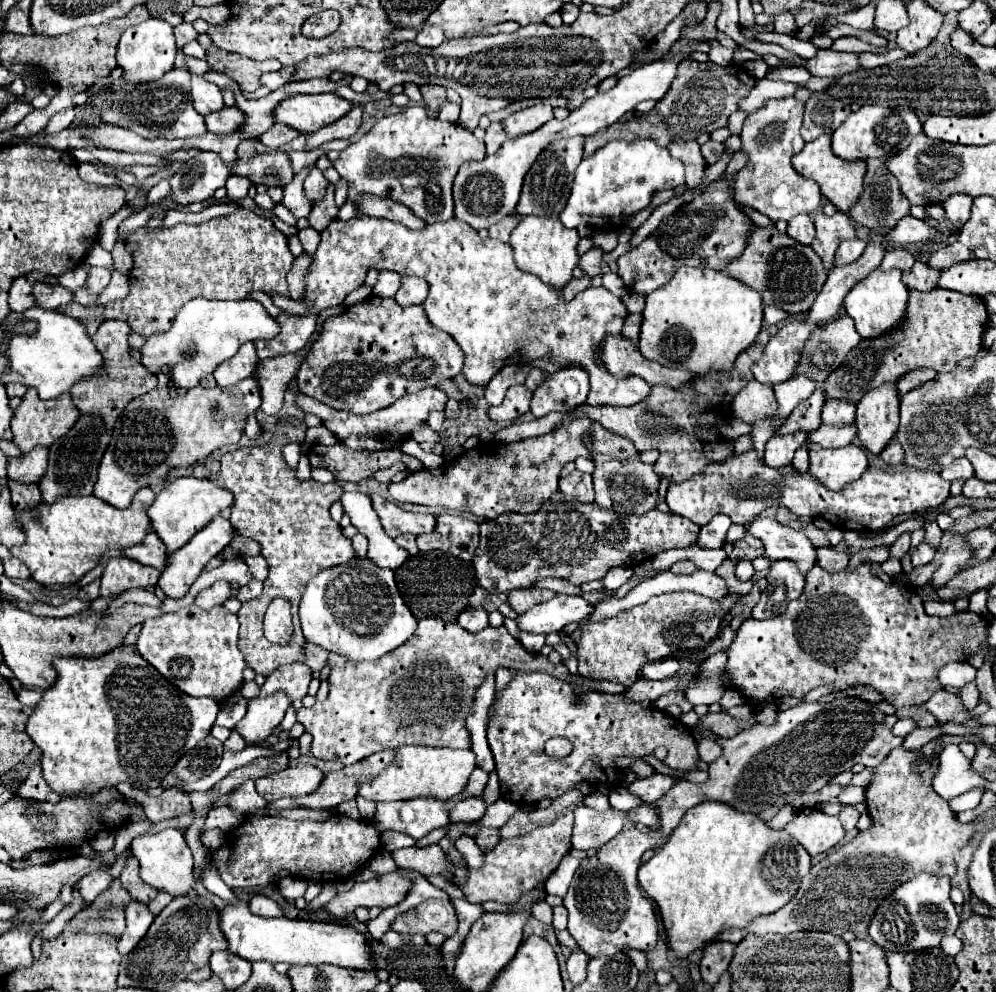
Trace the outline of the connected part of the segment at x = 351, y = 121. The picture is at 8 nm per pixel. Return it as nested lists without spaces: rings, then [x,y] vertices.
[[[354,106],[344,118],[340,118],[338,122],[330,124],[330,126],[324,126],[316,132],[312,132],[308,136],[308,142],[306,142],[306,152],[322,146],[324,142],[330,142],[330,140],[336,140],[336,138],[352,138],[358,128],[362,124],[362,106]]]

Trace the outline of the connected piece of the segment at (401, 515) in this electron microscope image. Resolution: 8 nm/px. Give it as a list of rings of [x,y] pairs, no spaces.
[[[372,494],[370,498],[372,498],[372,506],[390,538],[396,538],[400,534],[414,534],[414,536],[428,534],[436,526],[436,516],[432,516],[432,514],[406,512],[400,506],[384,500],[378,494]]]

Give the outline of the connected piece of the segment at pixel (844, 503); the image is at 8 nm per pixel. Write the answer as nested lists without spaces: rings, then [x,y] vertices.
[[[750,450],[742,456],[732,456],[726,462],[720,464],[710,464],[702,474],[696,474],[692,478],[688,478],[682,484],[672,484],[668,488],[666,494],[666,504],[670,506],[672,512],[692,520],[698,526],[704,526],[712,520],[712,516],[716,514],[726,514],[732,518],[734,524],[750,524],[756,516],[760,516],[764,510],[768,510],[770,506],[786,506],[792,514],[796,516],[808,516],[808,518],[824,518],[828,520],[832,526],[840,528],[840,530],[854,530],[854,532],[862,532],[862,530],[880,530],[884,528],[892,518],[906,514],[906,512],[918,512],[918,510],[930,510],[930,508],[938,508],[946,498],[950,496],[950,484],[946,480],[942,480],[936,472],[918,472],[918,470],[876,470],[876,468],[868,468],[860,480],[848,484],[844,490],[840,492],[832,492],[826,486],[818,484],[808,472],[806,474],[798,474],[798,472],[790,472],[790,474],[782,474],[776,468],[766,466],[762,460],[756,458],[756,452]]]

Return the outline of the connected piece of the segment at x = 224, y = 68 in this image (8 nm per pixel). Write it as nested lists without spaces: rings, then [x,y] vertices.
[[[216,46],[206,50],[206,62],[210,70],[228,74],[232,80],[240,84],[242,92],[256,92],[260,88],[260,76],[266,72],[278,72],[282,64],[278,60],[250,60],[240,54],[228,54]]]

